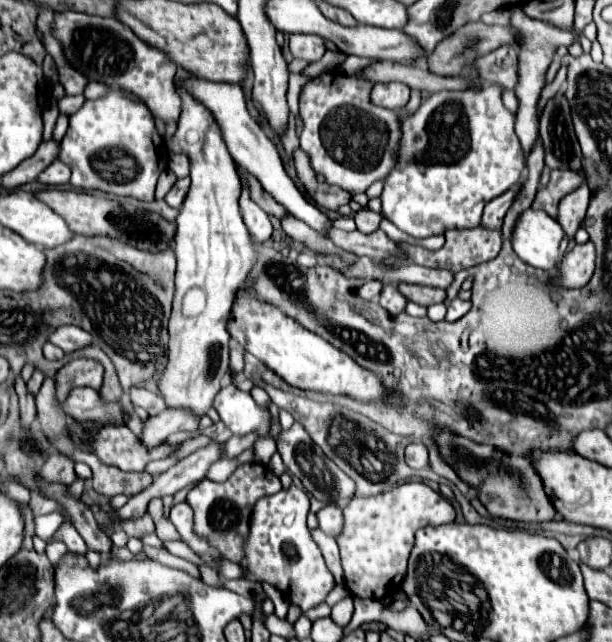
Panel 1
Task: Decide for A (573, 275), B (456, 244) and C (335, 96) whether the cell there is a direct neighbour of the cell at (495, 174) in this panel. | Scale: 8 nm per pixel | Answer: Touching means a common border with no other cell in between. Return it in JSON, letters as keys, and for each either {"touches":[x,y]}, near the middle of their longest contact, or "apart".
{"A":"apart","B":{"touches":[460,228]},"C":{"touches":[398,148]}}

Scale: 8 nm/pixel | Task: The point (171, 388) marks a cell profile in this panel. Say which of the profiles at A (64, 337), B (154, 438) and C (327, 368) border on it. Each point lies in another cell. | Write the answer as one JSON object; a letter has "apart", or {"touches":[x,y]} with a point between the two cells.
{"A":"apart","B":{"touches":[184,409]},"C":{"touches":[229,314]}}

